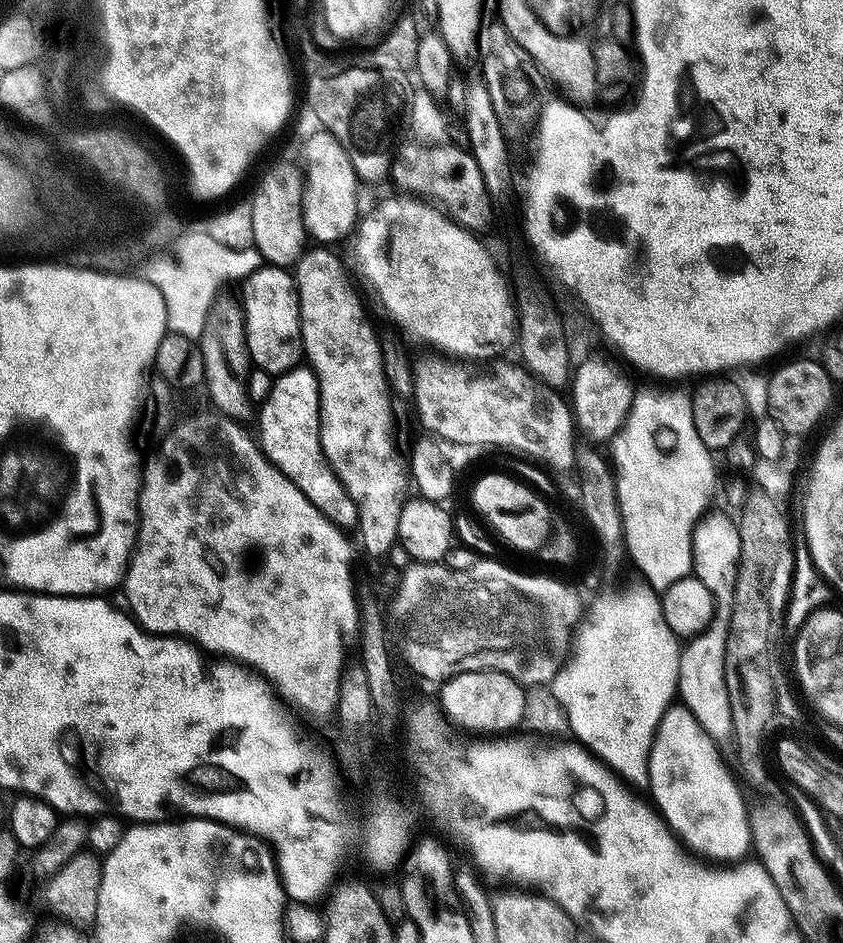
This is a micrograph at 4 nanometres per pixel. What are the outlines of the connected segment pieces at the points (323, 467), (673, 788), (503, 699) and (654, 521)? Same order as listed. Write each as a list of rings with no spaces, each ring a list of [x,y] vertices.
[[[297,366],[291,368],[289,372],[281,372],[273,379],[270,394],[262,401],[258,408],[258,420],[260,416],[260,436],[258,435],[258,443],[260,451],[264,453],[266,459],[273,464],[278,471],[290,482],[294,482],[294,486],[298,486],[298,490],[302,490],[302,494],[306,494],[308,501],[321,512],[331,524],[335,524],[341,530],[355,529],[358,521],[356,518],[356,507],[350,498],[350,494],[346,494],[346,490],[342,486],[342,482],[334,474],[334,470],[324,458],[322,450],[322,442],[320,441],[320,387],[316,381],[311,367]]]
[[[673,703],[662,714],[652,738],[648,788],[668,827],[695,855],[712,862],[740,862],[752,848],[749,809],[720,757],[720,747],[683,703]]]
[[[498,670],[463,672],[443,681],[439,688],[440,700],[438,699],[438,704],[445,717],[453,725],[458,724],[460,727],[472,732],[470,734],[506,734],[515,729],[512,728],[515,724],[519,725],[522,721],[525,685],[519,684],[514,678],[510,678]]]
[[[672,388],[637,391],[624,425],[612,437],[610,447],[627,555],[630,558],[632,555],[637,570],[644,575],[641,577],[652,588],[669,588],[692,572],[692,531],[701,516],[709,511],[712,491],[718,488],[713,453],[704,445],[702,438],[698,438],[698,430],[694,430],[691,395],[687,391],[675,392]]]

